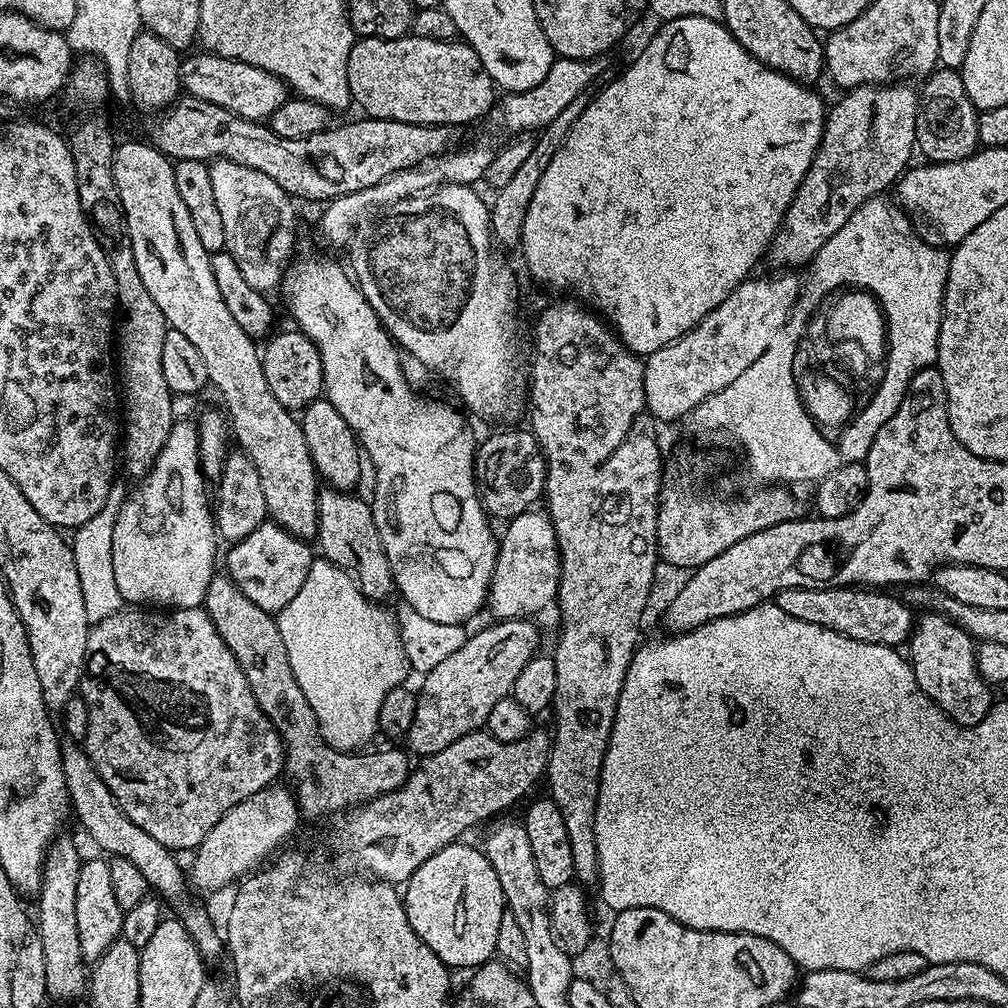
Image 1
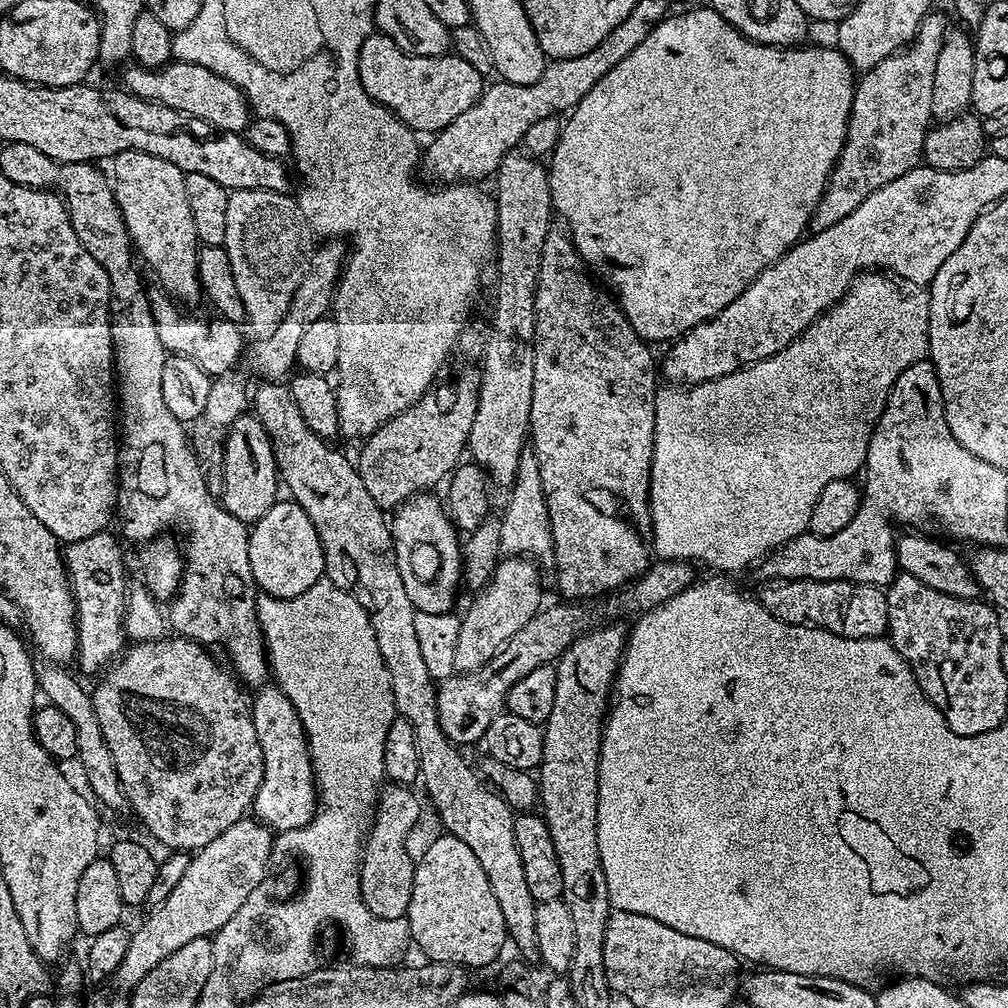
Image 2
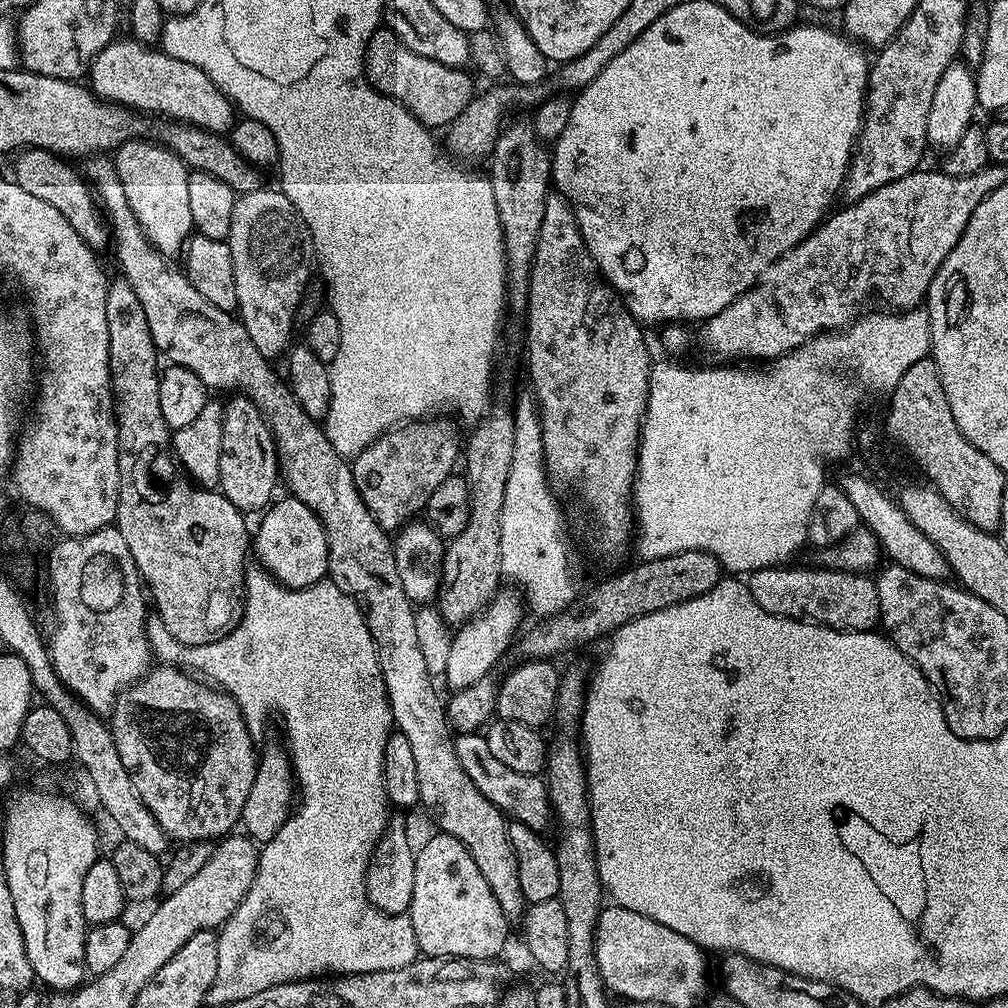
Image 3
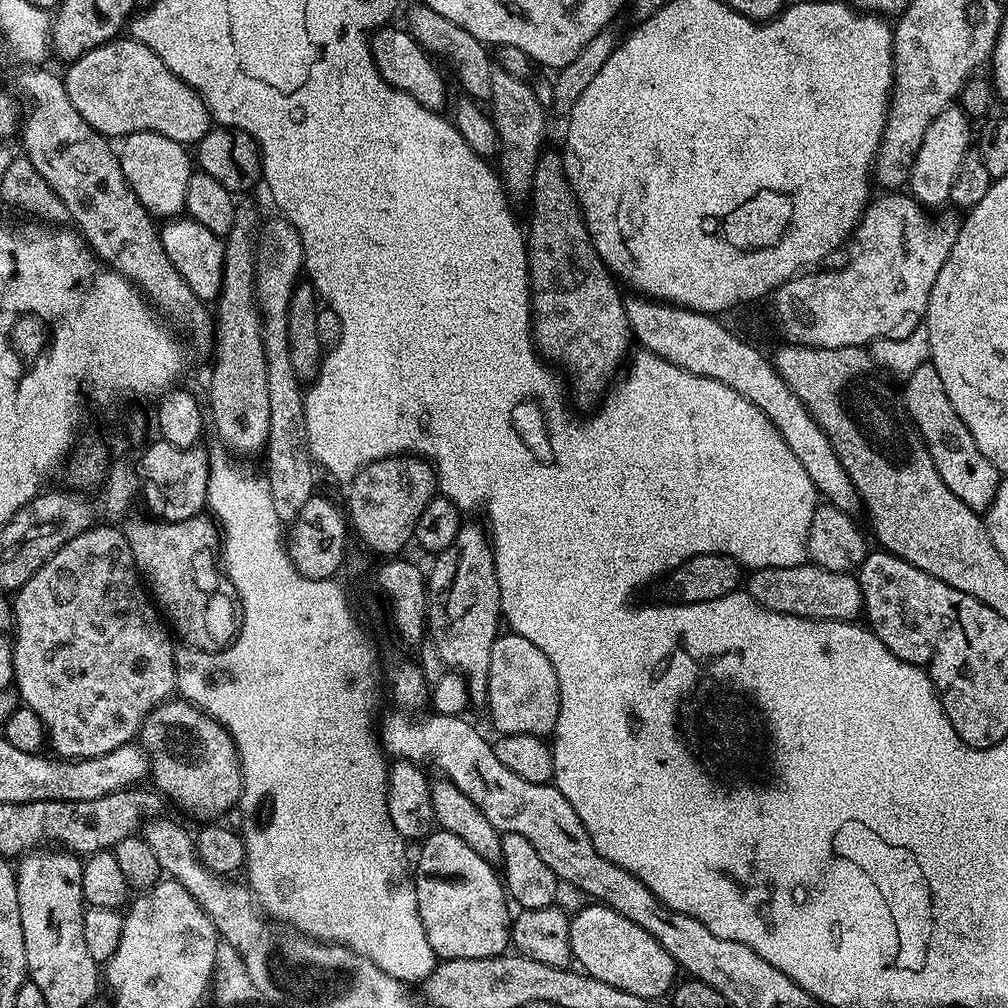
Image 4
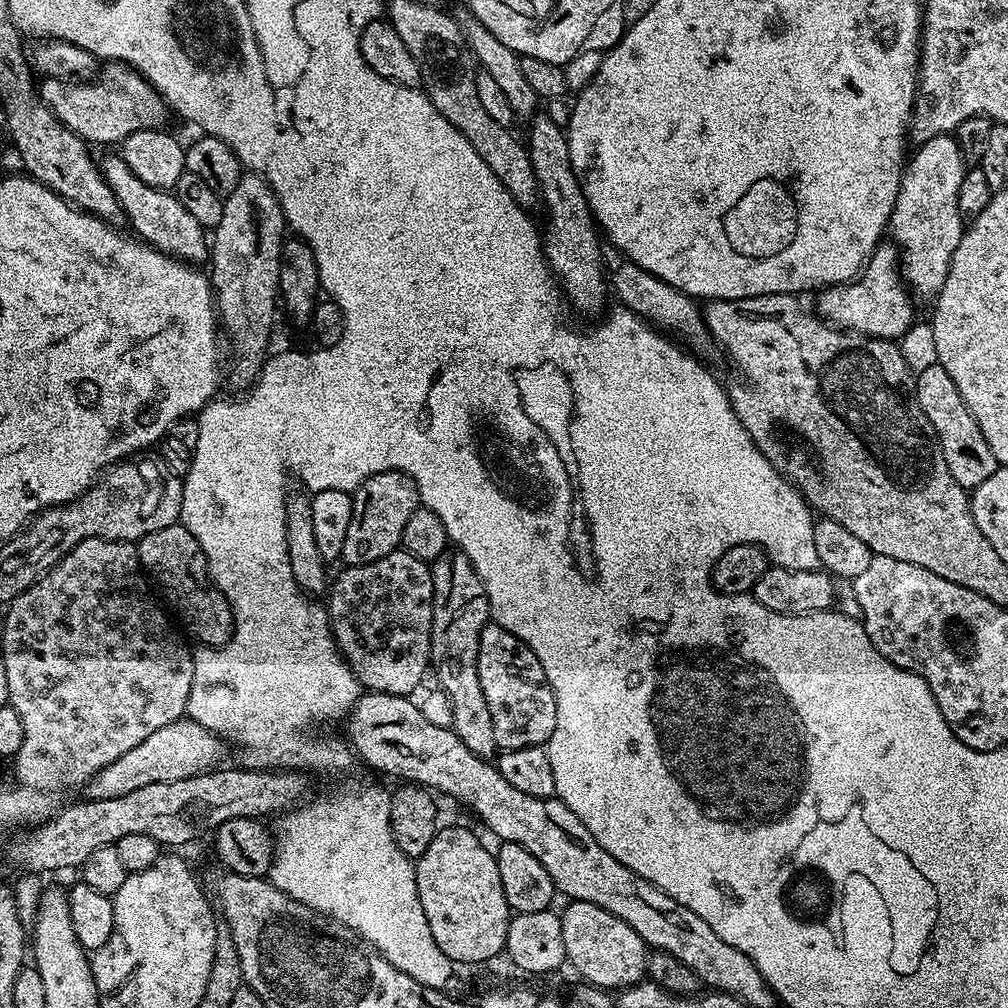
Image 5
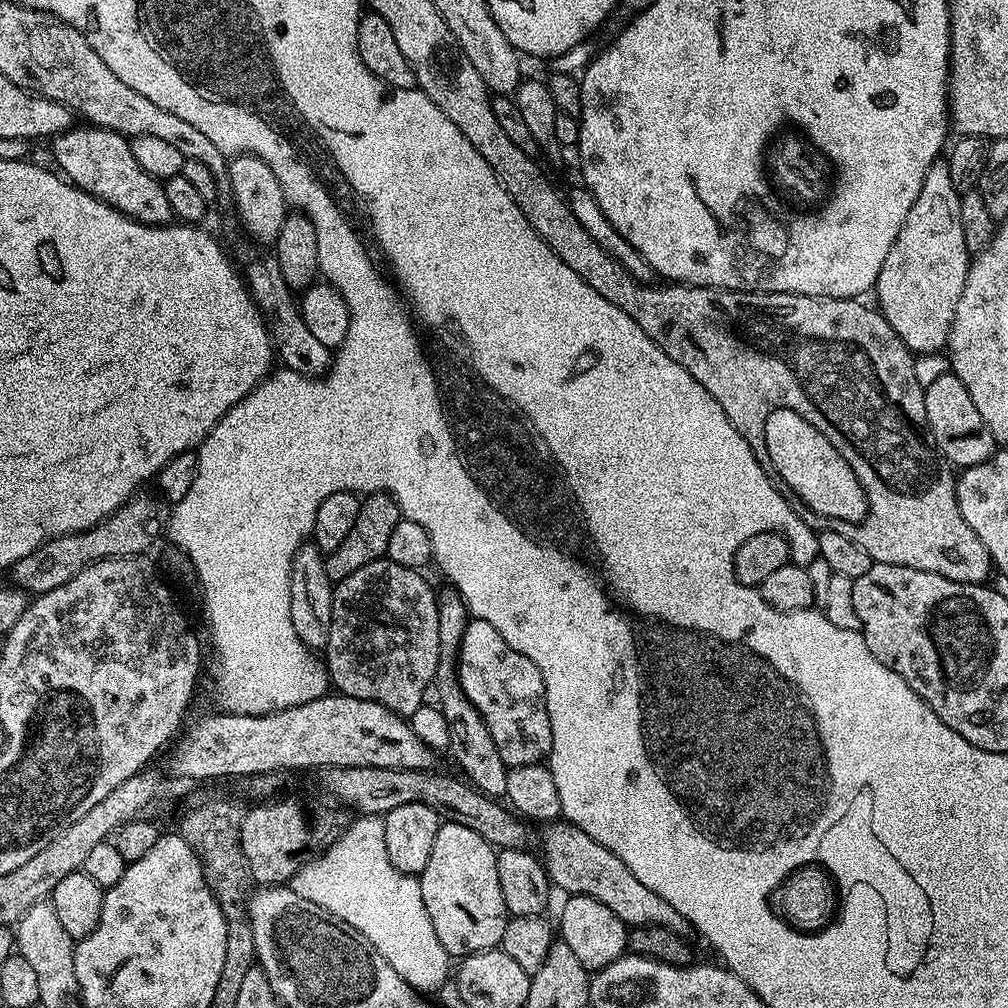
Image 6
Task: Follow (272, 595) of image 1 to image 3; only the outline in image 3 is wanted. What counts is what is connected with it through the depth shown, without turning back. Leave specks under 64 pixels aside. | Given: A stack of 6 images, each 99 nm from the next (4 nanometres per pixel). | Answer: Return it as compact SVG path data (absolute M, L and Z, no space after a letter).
M291 494L285 496L285 500L277 499L259 517L260 525L254 528L254 552L260 555L259 563L285 588L305 588L328 576L328 539L322 522L312 513L310 506Z

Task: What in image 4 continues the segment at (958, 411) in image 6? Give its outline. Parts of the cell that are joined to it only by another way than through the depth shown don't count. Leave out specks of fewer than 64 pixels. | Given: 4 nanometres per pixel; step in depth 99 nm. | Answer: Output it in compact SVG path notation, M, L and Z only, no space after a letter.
M931 362L918 366L903 381L902 399L904 408L912 423L916 425L924 445L930 450L930 458L934 458L934 466L938 466L938 474L942 482L959 498L966 502L975 512L987 513L994 502L994 494L998 490L1002 473L978 450L970 430L958 418L954 406L950 406L950 398L946 398L946 390L942 387L942 378L938 378L938 370L934 370Z

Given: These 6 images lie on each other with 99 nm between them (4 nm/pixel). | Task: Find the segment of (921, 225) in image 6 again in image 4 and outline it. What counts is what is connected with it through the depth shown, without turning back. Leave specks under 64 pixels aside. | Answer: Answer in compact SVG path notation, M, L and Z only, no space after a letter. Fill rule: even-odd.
M949 106L926 130L922 146L918 150L916 165L912 167L910 192L921 205L945 204L951 198L951 187L958 175L959 166L974 144L974 124L967 112L960 106ZM912 188L912 189L911 189Z

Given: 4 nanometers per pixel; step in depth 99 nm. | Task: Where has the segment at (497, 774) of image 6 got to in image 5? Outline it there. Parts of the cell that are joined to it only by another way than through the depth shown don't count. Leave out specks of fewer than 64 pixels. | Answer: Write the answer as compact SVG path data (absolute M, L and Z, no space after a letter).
M449 550L437 560L431 561L432 585L434 586L434 598L432 599L432 658L431 667L438 674L440 688L450 698L450 707L454 710L454 722L452 731L466 742L466 747L474 750L482 759L491 761L497 755L498 749L494 738L494 721L490 719L490 706L486 706L486 694L482 694L482 684L478 682L478 638L480 631L488 623L488 599L484 582L478 578L478 574L464 553L459 550Z

